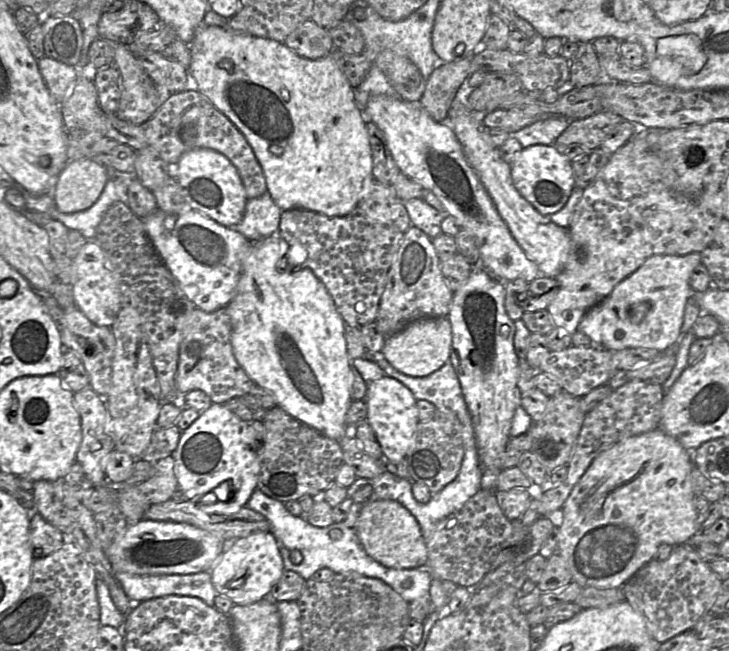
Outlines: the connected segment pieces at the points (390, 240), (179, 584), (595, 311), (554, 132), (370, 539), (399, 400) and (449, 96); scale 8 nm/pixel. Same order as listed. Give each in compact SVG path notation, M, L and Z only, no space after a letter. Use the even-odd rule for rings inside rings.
M374 182L371 192L346 216L329 217L304 209L282 211L277 235L289 247L301 244L307 250L307 259L299 268L309 268L323 282L345 324L360 328L373 322L377 316L388 270L410 226L408 212L392 185Z
M207 572L193 574L170 575L135 575L130 573L116 573L116 579L131 601L131 609L135 603L151 600L168 595L197 597L211 607L215 607L214 599L216 590L212 583L211 575Z
M700 253L650 256L637 270L618 283L606 298L584 314L577 330L588 335L594 346L610 351L625 348L649 348L660 352L674 350L682 336L684 310L692 295L689 279L700 263ZM642 307L644 317L636 322L632 311Z
M564 116L550 117L510 134L523 148L532 145L554 145L571 121Z
M366 501L356 522L356 533L365 552L385 567L412 569L427 563L428 552L420 525L397 501Z
M387 375L367 384L366 421L373 429L381 446L383 460L399 462L406 457L419 423L416 401L408 387Z
M465 57L437 67L426 80L425 91L419 100L430 117L448 123L448 111L461 85L469 76L473 57Z

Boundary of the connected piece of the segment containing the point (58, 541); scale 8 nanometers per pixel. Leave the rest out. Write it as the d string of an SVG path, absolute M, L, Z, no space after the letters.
M30 513L30 539L34 559L46 557L63 545L63 534L38 513Z

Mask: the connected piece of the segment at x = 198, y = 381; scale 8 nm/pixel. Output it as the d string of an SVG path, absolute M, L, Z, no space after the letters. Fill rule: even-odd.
M196 307L188 316L188 326L179 347L179 360L176 372L178 396L192 390L201 390L211 401L224 404L235 397L250 393L255 384L237 362L231 343L232 324L227 308L205 312Z

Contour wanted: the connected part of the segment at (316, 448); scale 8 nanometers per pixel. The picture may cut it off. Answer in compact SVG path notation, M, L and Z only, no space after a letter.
M278 406L268 409L262 422L265 436L258 449L259 490L268 497L285 503L298 500L304 495L314 496L335 483L336 475L344 463L340 441L294 419Z

